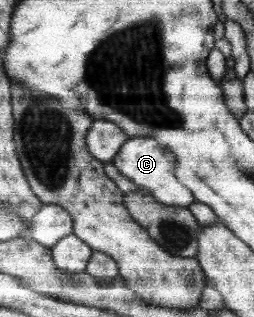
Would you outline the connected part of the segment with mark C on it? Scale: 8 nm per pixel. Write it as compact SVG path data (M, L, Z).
M133 137L122 145L122 149L116 153L116 157L112 157L110 163L138 187L149 189L156 201L170 206L187 207L196 202L196 198L192 195L192 191L176 178L174 161L176 161L174 154L168 148L158 145L158 142L151 137Z

